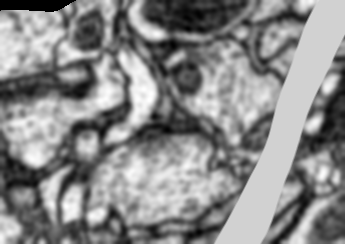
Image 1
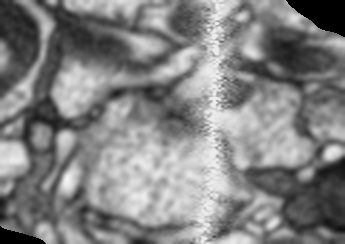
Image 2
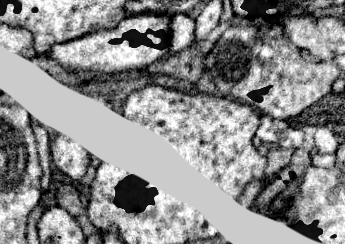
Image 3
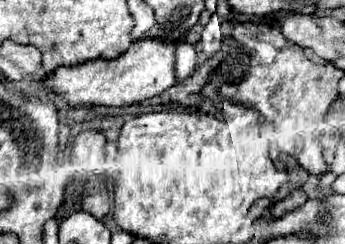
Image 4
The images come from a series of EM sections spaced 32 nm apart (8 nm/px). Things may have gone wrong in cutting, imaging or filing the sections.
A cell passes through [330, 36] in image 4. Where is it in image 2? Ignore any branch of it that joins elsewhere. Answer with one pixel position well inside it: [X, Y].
[338, 129]

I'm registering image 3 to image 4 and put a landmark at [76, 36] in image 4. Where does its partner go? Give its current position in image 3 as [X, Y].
[70, 14]

